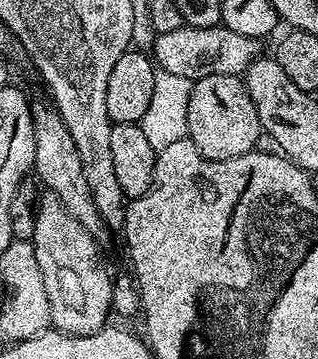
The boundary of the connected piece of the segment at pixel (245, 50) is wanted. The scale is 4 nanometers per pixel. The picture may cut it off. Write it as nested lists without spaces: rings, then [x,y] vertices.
[[[180,27],[171,33],[157,35],[151,48],[151,58],[158,68],[176,76],[196,81],[212,75],[240,75],[257,59],[262,58],[262,40],[243,37],[222,27]]]

